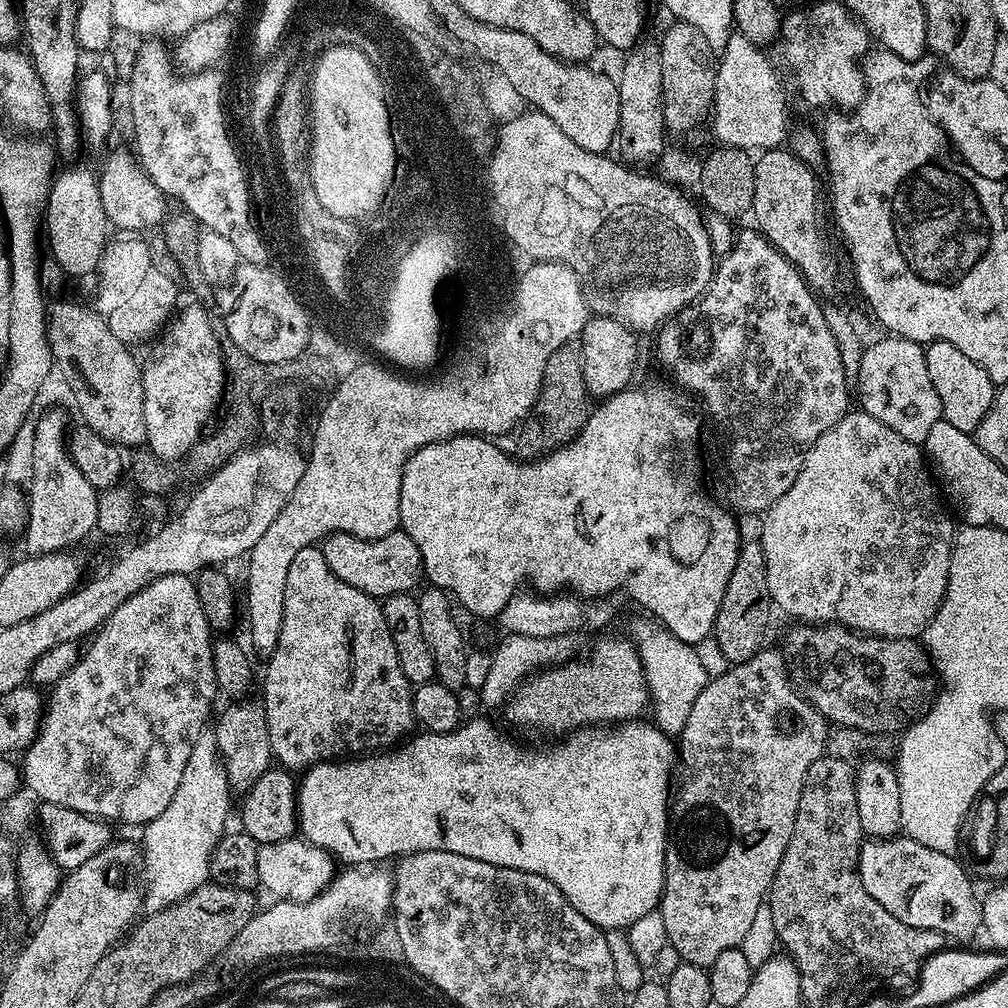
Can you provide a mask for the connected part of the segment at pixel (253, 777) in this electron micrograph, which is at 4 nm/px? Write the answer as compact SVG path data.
M245 698L235 702L225 703L224 713L216 720L214 731L216 733L216 745L220 751L220 758L224 761L224 769L228 775L228 787L233 793L243 794L262 778L262 774L267 772L273 763L274 757L270 750L270 734L266 730L266 714L263 703L259 699Z

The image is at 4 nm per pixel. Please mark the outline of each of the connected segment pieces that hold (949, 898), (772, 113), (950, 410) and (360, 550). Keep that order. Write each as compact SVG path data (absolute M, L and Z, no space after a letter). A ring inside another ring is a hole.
M898 835L887 838L868 838L860 846L860 877L862 886L866 886L866 894L874 898L898 922L906 926L918 926L922 930L938 930L946 938L952 936L956 940L968 940L982 928L980 919L981 897L976 897L976 888L972 885L973 877L969 869L956 861L955 855L930 850L930 846L922 846L922 842L912 840L909 836Z
M733 34L719 57L716 66L716 97L712 103L710 125L712 124L713 134L720 139L717 141L725 148L767 150L781 147L789 139L788 104L784 101L784 88L780 85L779 74L772 69L764 52L763 47L750 43L746 37Z
M935 340L924 348L924 357L930 382L934 382L934 390L938 390L942 419L958 430L975 433L996 397L997 385L992 383L990 374L986 374L986 370L978 366L978 362L970 362L970 358L966 358L966 354L962 354L962 350L954 346L954 342Z
M402 530L391 532L377 540L359 540L345 532L336 532L324 537L322 551L326 566L330 566L330 570L334 570L338 578L342 578L342 582L377 598L412 592L415 584L422 580L420 551L418 546L414 546L414 538L410 538L410 534Z

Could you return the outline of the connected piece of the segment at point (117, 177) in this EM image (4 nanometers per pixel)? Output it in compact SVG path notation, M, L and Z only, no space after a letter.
M118 148L112 151L100 169L97 181L103 211L114 228L116 226L120 228L118 230L136 234L156 225L159 227L167 219L167 197L148 179L137 157L129 149Z

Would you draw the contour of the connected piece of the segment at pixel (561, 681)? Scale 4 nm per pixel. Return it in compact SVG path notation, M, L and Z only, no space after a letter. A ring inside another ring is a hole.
M604 636L592 644L585 656L569 658L562 664L549 666L528 677L507 697L504 716L516 728L532 727L536 732L545 732L548 738L560 738L589 726L615 726L629 720L640 720L644 711L649 711L650 697L644 667L636 646L631 639L620 636Z

